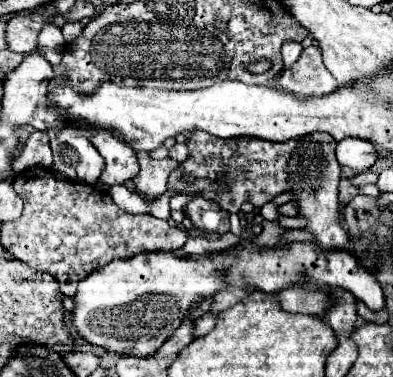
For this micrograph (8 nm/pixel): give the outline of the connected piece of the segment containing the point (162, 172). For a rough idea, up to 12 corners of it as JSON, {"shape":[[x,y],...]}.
{"shape":[[137,153],[141,171],[135,189],[147,199],[167,191],[167,177],[177,161],[155,161]]}

